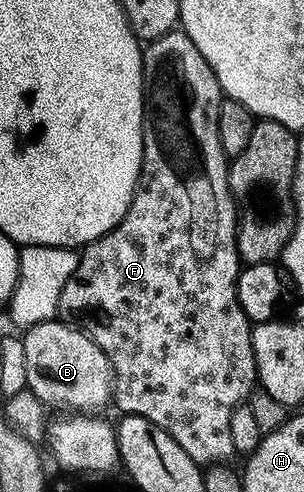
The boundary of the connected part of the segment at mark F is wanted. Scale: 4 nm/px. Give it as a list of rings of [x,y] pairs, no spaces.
[[[173,28],[161,38],[151,39],[143,47],[144,55],[144,151],[140,165],[140,179],[136,181],[136,191],[130,200],[126,216],[110,232],[87,243],[79,251],[79,262],[74,272],[66,280],[57,302],[58,314],[63,321],[85,332],[90,340],[102,350],[112,366],[111,401],[120,409],[121,415],[137,414],[165,430],[180,445],[182,452],[190,456],[201,467],[224,464],[228,457],[236,454],[234,440],[230,440],[230,416],[235,406],[241,405],[257,385],[256,361],[252,347],[253,323],[248,321],[242,304],[238,304],[236,281],[242,269],[240,253],[236,251],[236,220],[238,211],[236,200],[228,183],[229,155],[222,148],[218,136],[218,108],[222,101],[222,91],[214,68],[198,52],[194,40],[183,29]]]

